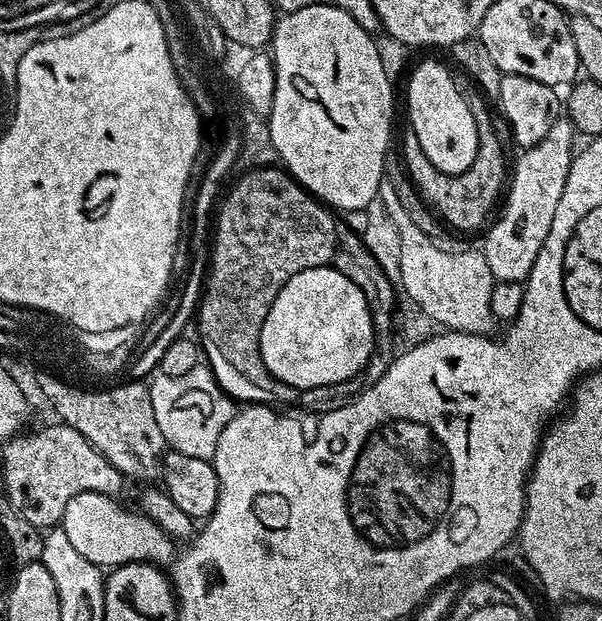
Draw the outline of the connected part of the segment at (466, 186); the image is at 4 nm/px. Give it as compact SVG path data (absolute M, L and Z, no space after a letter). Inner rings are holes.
M464 72L458 73L454 77L453 83L455 88L459 88L463 100L467 100L467 104L471 108L471 116L475 116L477 155L471 164L471 168L467 168L467 172L462 174L439 172L439 168L435 168L435 164L431 164L431 160L427 160L423 148L419 148L419 140L411 129L404 131L405 139L399 146L399 153L416 193L418 195L421 193L430 203L425 202L441 218L442 216L445 217L454 226L454 228L452 227L454 231L460 232L459 230L473 230L476 226L482 225L481 227L484 227L486 225L485 217L492 212L497 197L499 197L498 202L502 197L503 187L507 182L507 166L505 170L505 150L501 147L501 138L497 135L496 128L493 127L493 118L489 115L490 103L485 95L477 89L477 83Z

